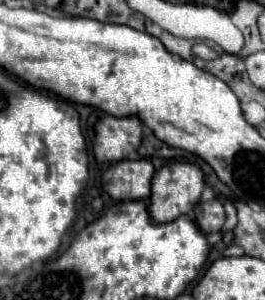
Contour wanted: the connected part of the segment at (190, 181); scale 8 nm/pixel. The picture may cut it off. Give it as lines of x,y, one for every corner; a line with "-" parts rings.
172,162
164,164
152,178
152,196
150,196
150,216
154,222
172,222
178,216
192,214
194,206
200,202
200,194
204,190
204,172
200,166
190,164
190,162

